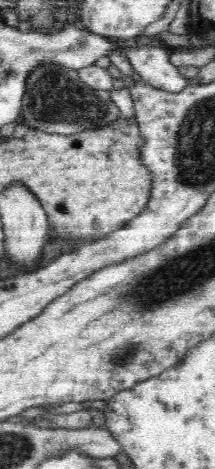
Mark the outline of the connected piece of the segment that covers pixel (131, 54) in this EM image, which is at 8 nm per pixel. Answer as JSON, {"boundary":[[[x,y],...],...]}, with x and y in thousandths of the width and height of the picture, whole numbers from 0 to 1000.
{"boundary":[[[605,90],[605,96],[572,100],[567,109],[670,177],[795,198],[833,198],[884,179],[884,171],[851,164],[828,143],[791,132],[772,98]]]}

